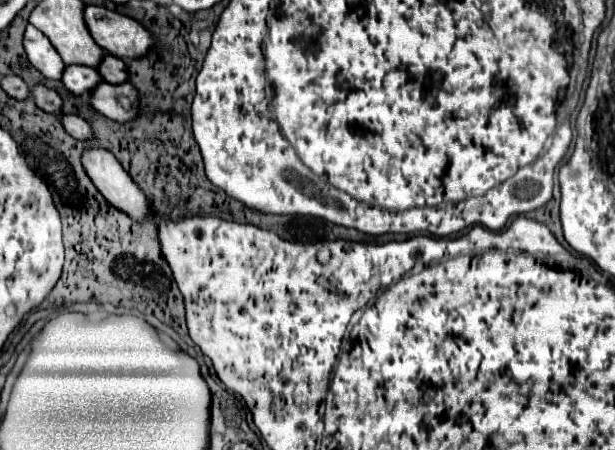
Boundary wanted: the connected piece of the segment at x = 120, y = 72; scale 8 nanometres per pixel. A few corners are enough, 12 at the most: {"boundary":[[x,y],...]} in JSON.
{"boundary":[[105,54],[97,70],[109,84],[129,80],[127,64]]}

